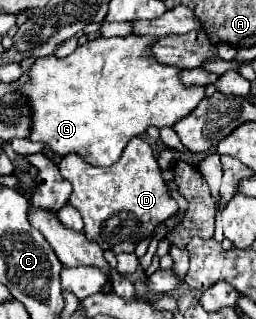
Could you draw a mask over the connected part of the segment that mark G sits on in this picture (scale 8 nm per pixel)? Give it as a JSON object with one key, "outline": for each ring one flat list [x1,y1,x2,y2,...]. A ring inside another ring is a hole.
{"outline":[[98,36,96,40,78,46,66,58,38,58,28,72,32,80,20,88,22,94,26,92,30,108,34,112,32,132,28,138,48,144,60,156,74,152,92,166,112,166,134,136,142,136,150,126,174,126,178,120,186,118,206,96,206,88,184,84,180,80,182,68,160,64,152,54,154,42,158,42,156,36]]}

